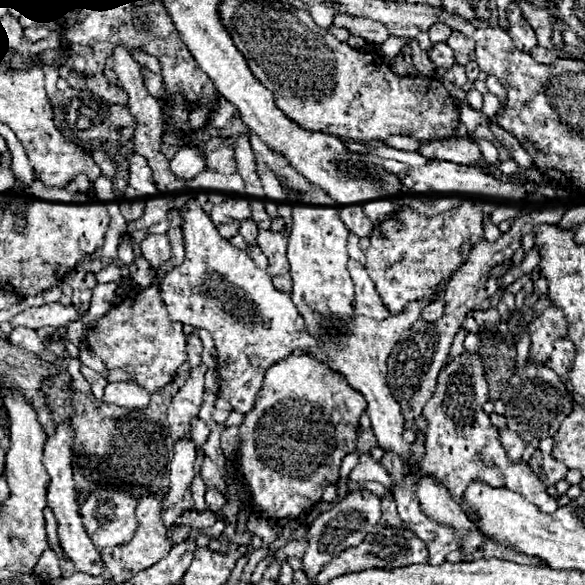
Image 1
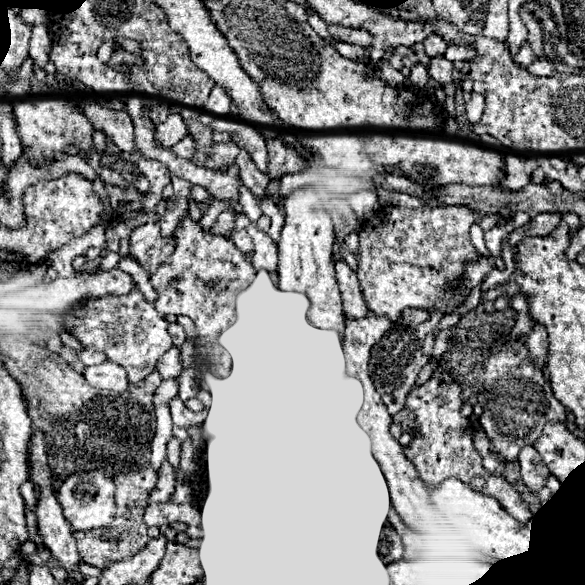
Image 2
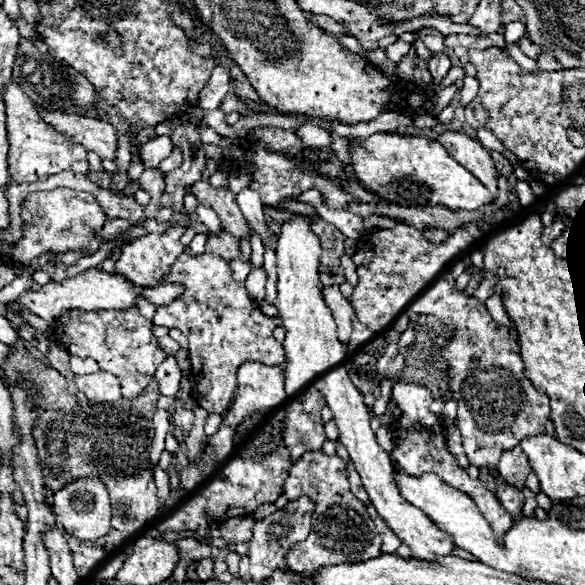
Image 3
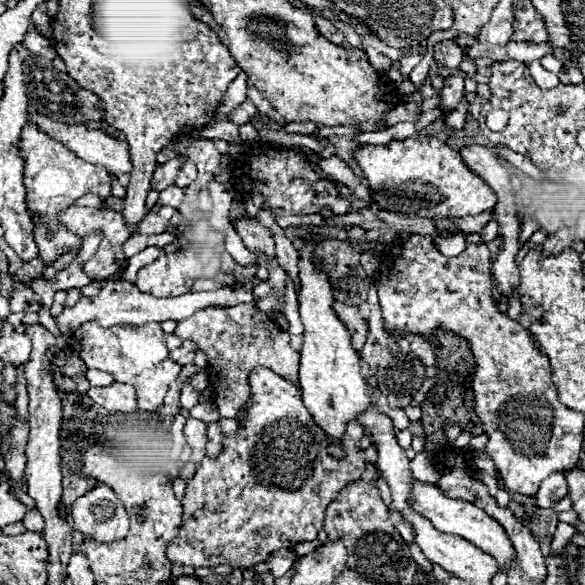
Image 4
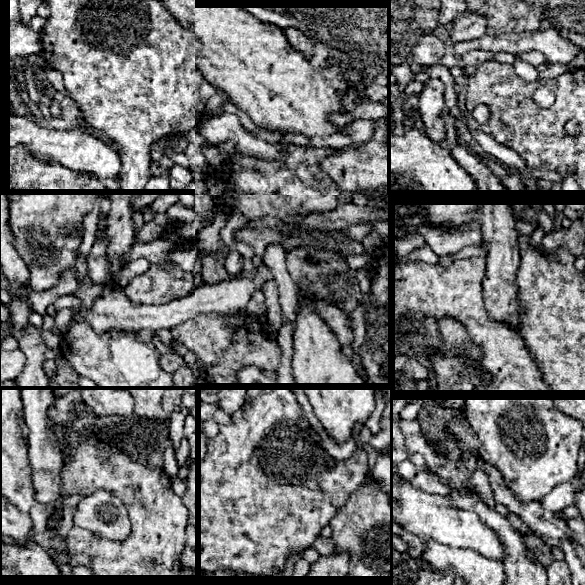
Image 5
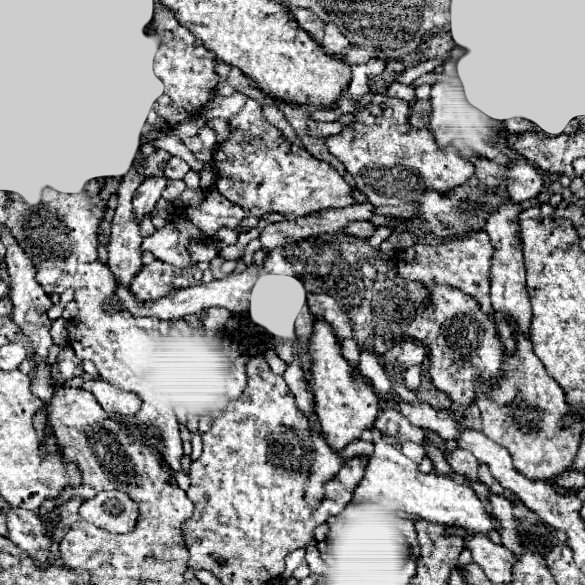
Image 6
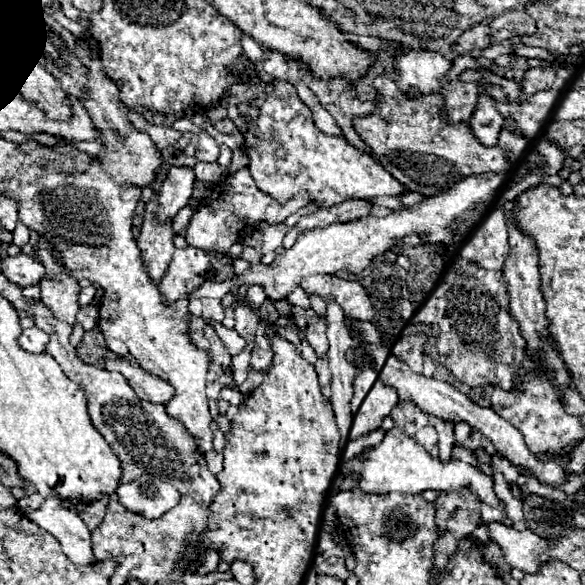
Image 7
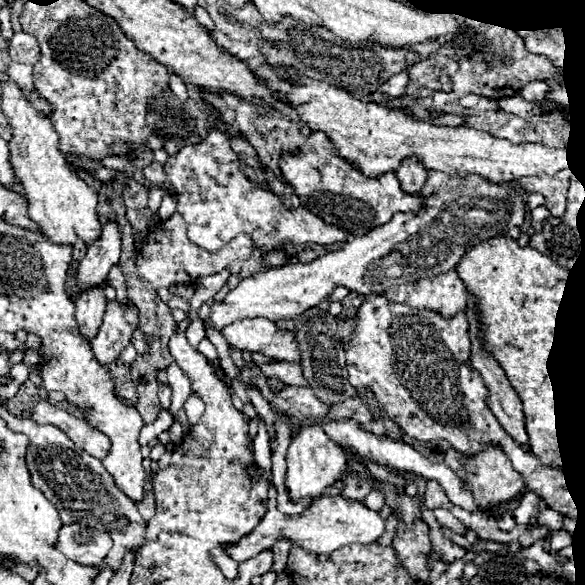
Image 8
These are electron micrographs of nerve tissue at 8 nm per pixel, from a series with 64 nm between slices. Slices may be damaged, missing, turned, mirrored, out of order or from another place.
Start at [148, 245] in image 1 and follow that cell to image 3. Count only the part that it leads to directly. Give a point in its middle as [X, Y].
[145, 262]

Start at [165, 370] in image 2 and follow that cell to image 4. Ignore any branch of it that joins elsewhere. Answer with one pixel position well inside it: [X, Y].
[190, 398]

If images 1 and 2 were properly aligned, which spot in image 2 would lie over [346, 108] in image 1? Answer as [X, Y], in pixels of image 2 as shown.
[338, 113]

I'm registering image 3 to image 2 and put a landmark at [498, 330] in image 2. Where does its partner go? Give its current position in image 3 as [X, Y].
[474, 322]

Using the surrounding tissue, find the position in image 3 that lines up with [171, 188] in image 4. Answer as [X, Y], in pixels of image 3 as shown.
[152, 173]

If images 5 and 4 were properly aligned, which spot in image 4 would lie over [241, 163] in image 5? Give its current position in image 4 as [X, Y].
[260, 148]

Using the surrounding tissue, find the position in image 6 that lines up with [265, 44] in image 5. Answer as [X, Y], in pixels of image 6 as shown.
[281, 24]

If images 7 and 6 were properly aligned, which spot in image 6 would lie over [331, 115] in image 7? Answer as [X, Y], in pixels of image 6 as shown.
[296, 130]

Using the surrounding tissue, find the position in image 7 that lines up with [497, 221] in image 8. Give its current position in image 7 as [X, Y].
[543, 167]

